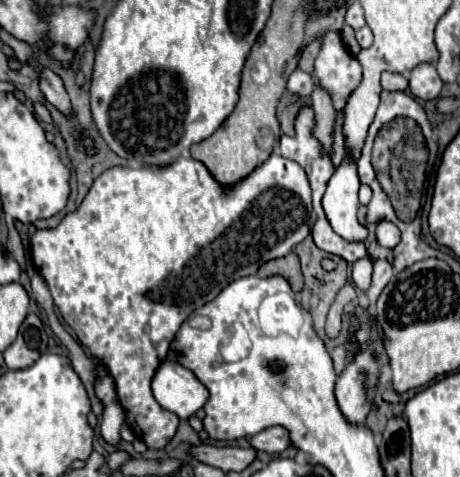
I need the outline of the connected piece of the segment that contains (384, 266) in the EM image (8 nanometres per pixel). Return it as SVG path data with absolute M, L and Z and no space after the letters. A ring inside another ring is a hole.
M378 259L374 263L374 271L372 271L372 287L366 291L366 297L368 297L368 303L374 303L378 299L378 295L382 293L382 289L386 287L386 283L390 281L390 277L394 275L394 269L388 261L384 259Z

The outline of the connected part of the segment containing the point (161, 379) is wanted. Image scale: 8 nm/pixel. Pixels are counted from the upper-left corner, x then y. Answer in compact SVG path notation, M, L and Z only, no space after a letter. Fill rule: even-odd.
M168 355L166 363L154 375L152 391L156 401L170 413L176 413L180 419L190 419L196 411L204 407L210 393L194 377L194 373L182 367L174 357Z

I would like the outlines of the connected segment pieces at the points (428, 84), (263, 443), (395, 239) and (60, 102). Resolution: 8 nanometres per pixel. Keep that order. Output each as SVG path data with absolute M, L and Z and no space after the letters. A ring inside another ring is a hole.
M420 63L416 65L410 75L408 75L408 81L410 81L410 93L416 95L418 99L436 99L442 91L442 81L436 73L436 67L434 65L428 65L428 63Z
M270 427L260 431L258 435L250 437L250 443L256 451L268 451L268 453L282 453L290 445L290 435L284 427Z
M378 221L378 225L376 225L376 239L378 239L378 243L382 247L392 249L392 247L396 247L400 243L400 231L390 221Z
M48 67L38 69L38 83L40 83L40 89L42 89L44 97L54 107L58 107L66 117L70 117L72 115L72 105L70 105L70 97L68 97L68 93L64 89L64 81L60 79L60 75L54 73Z

